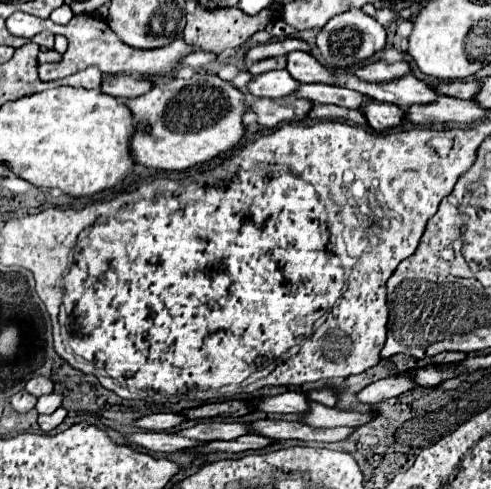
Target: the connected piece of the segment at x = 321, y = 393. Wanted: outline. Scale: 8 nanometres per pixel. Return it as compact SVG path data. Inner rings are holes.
M328 389L310 391L308 399L312 399L312 401L318 401L318 403L322 403L322 405L330 405L330 407L334 407L334 405L336 405L336 397L334 397L334 393L332 393L332 391L328 391Z

